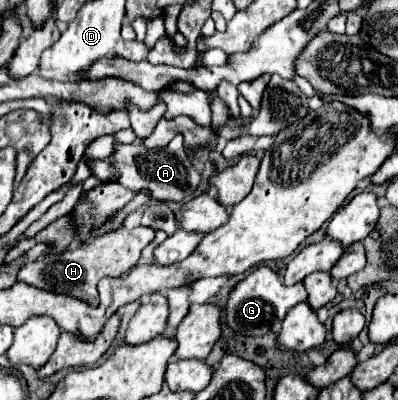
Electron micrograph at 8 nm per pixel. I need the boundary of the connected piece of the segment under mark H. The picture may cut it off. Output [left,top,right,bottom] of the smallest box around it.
[17,228,155,306]

